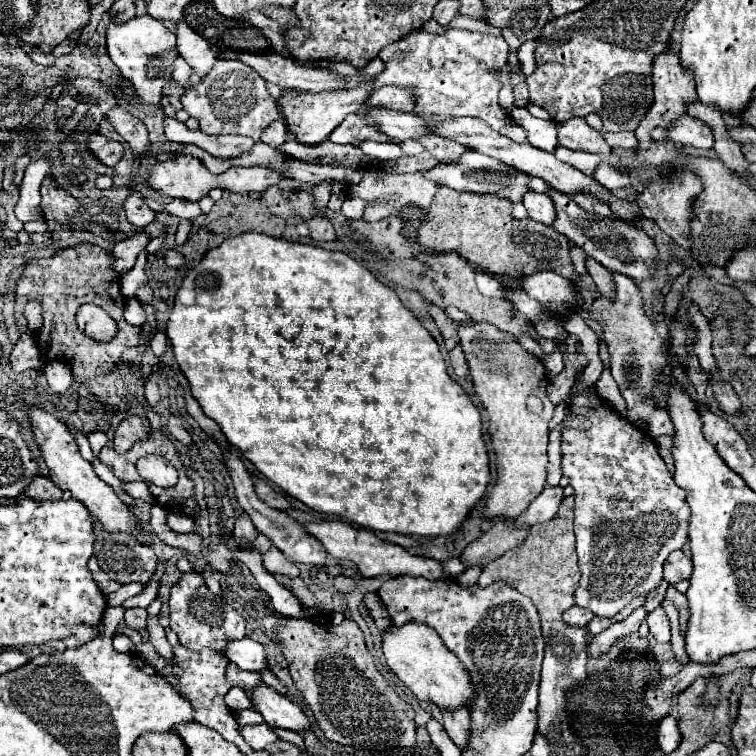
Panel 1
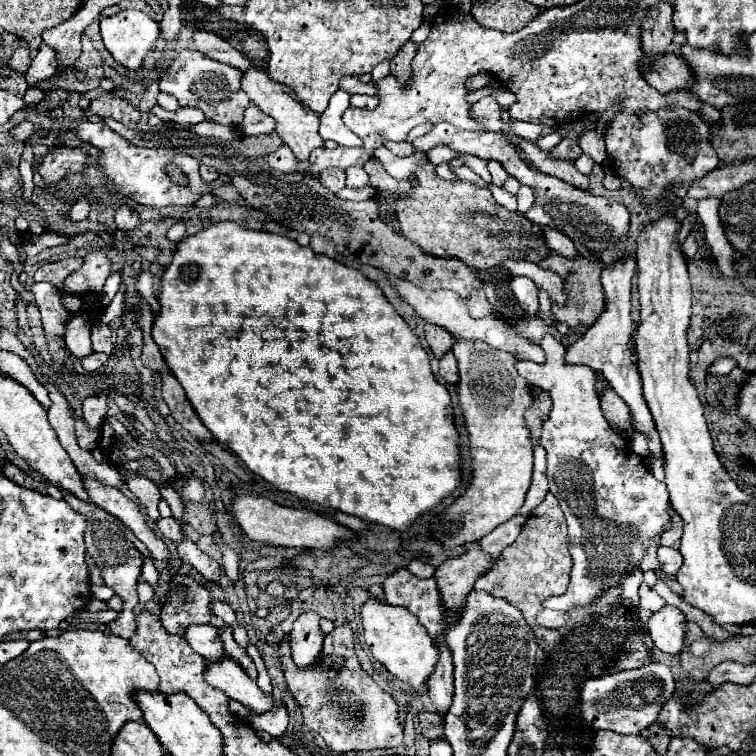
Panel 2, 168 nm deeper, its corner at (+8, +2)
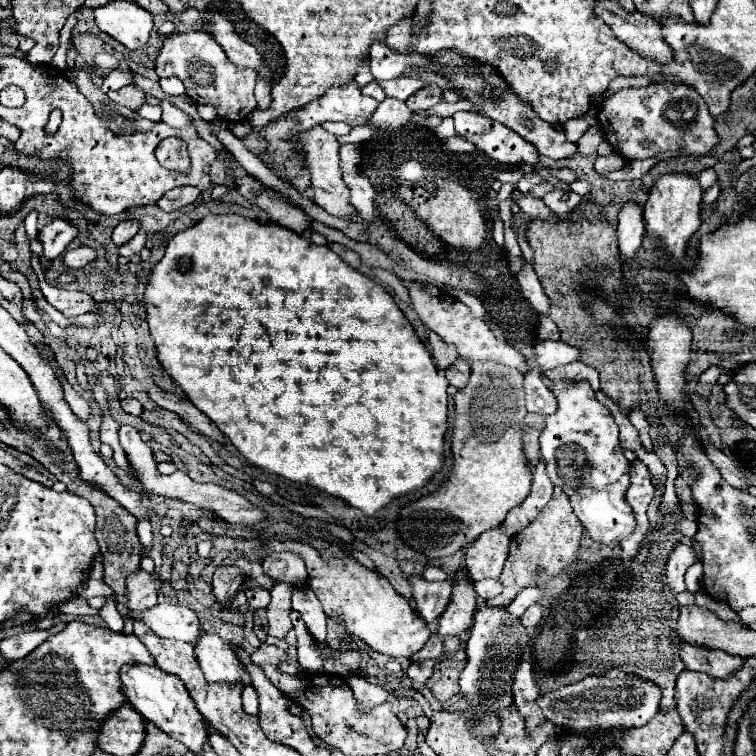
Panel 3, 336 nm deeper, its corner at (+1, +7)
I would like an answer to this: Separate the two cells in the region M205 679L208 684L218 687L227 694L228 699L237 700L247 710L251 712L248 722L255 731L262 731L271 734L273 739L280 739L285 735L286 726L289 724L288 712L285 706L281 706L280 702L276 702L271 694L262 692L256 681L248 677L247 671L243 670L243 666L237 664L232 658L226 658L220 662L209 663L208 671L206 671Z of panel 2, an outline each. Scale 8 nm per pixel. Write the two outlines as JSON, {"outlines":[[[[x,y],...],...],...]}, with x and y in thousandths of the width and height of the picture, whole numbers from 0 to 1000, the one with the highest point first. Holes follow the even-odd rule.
{"outlines":[[[[307,870],[276,877],[271,898],[275,905],[295,913],[302,925],[317,929],[332,946],[349,946],[364,938],[365,927],[358,918],[347,915],[339,901],[328,896],[321,881],[315,880]]],[[[370,929],[364,930],[364,938],[353,944],[336,944],[328,950],[332,963],[337,967],[347,967],[358,971],[361,978],[370,978],[377,972],[378,960],[382,958],[381,942],[377,934],[372,934]]]]}

